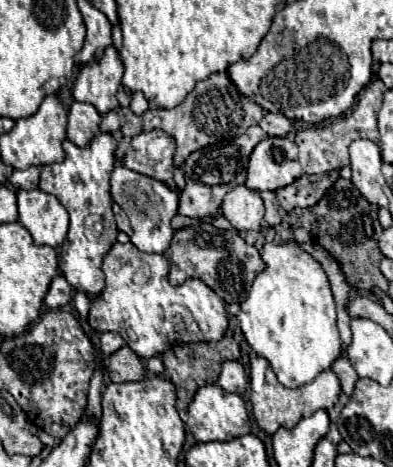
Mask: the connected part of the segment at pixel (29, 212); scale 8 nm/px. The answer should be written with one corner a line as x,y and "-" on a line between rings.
17,190
19,222
29,230
35,244
59,246
69,230
69,214
61,202
47,192

